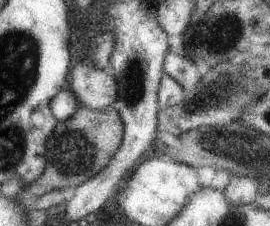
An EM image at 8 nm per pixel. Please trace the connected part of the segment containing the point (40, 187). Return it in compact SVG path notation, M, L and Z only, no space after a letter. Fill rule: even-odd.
M78 105L77 110L69 118L57 121L51 136L45 142L45 170L35 182L27 186L31 196L39 197L51 190L59 190L63 186L75 188L87 179L95 176L107 166L111 156L119 150L123 138L123 126L115 110L110 107L101 110L89 109Z

